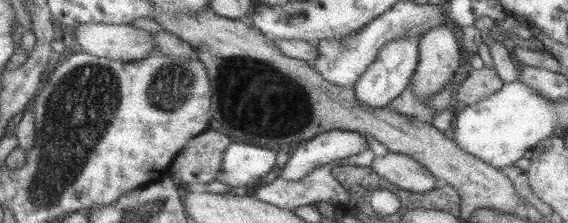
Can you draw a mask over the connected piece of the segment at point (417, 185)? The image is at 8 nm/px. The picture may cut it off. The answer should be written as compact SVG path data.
M387 151L382 157L374 157L370 168L398 189L411 193L429 193L435 189L436 177L411 157Z

